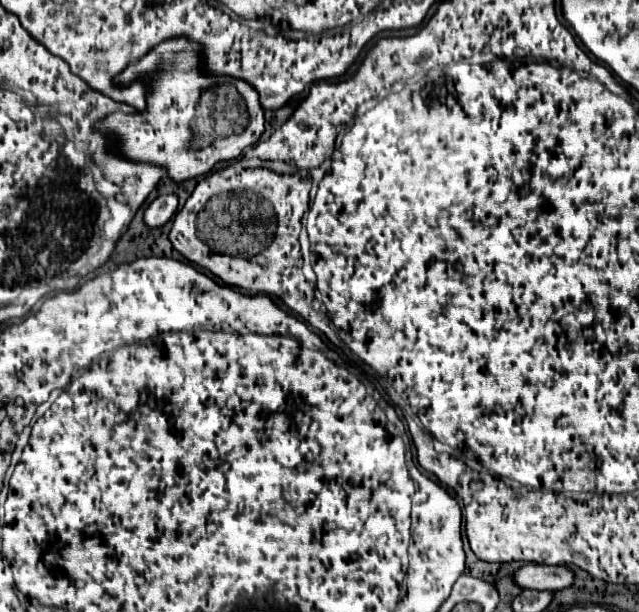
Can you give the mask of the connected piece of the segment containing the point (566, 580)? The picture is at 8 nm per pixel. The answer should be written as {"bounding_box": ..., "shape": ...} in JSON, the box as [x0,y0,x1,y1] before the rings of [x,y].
{"bounding_box":[513,563,573,591],"shape":[[[527,563],[513,573],[513,583],[521,589],[557,591],[557,589],[565,589],[573,583],[573,573],[563,565],[549,567],[549,565]]]}

